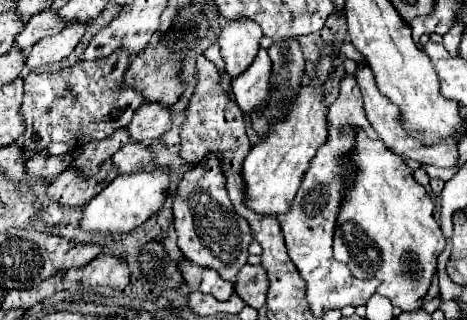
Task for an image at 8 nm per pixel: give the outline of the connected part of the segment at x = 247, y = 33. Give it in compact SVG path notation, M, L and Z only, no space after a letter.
M232 20L222 28L218 38L220 54L226 60L226 72L236 78L240 76L256 58L260 50L262 28L250 20Z

